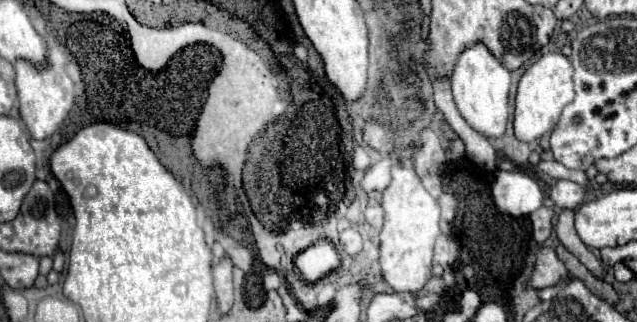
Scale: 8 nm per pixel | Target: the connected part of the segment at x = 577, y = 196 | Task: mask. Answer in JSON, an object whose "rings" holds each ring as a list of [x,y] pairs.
{"rings":[[[559,179],[555,181],[555,185],[551,185],[551,199],[557,207],[561,209],[575,209],[583,203],[585,199],[585,191],[581,185],[567,181],[567,179]]]}

